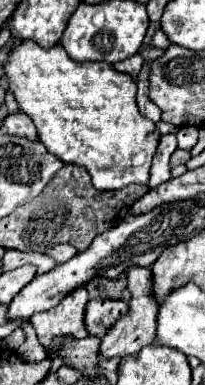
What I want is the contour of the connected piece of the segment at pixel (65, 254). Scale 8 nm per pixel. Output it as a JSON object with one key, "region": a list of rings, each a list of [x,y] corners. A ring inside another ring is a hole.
{"region":[[[58,244],[58,246],[54,246],[54,248],[48,248],[48,250],[46,250],[46,254],[48,254],[50,258],[54,258],[58,264],[60,264],[60,262],[70,260],[76,252],[78,252],[78,250],[74,250],[70,244]]]}

